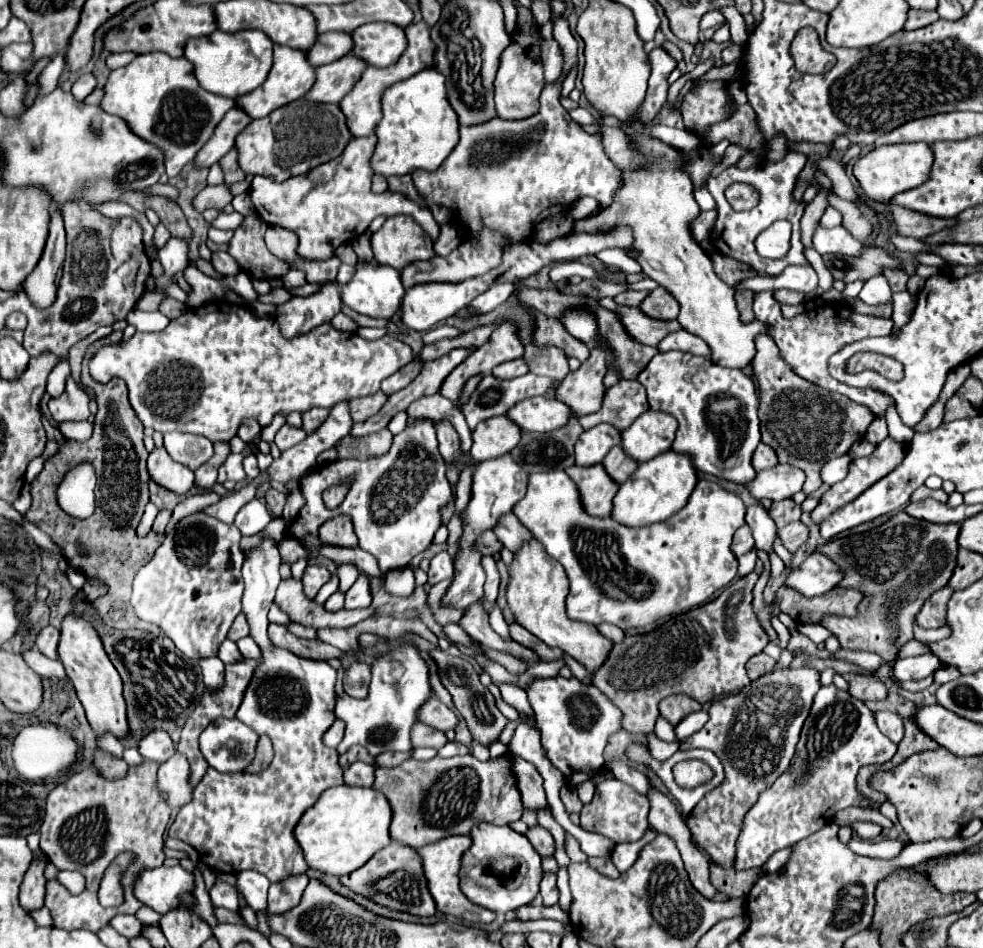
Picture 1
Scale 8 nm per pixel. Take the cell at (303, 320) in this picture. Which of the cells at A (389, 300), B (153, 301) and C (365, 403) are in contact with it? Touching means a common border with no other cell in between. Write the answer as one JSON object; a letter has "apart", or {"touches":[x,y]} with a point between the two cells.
{"A":{"touches":[340,294]},"B":"apart","C":"apart"}

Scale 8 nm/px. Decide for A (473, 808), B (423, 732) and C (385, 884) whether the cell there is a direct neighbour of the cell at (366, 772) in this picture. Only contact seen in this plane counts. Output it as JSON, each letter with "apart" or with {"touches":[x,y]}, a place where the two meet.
{"A":{"touches":[373,776]},"B":"apart","C":"apart"}

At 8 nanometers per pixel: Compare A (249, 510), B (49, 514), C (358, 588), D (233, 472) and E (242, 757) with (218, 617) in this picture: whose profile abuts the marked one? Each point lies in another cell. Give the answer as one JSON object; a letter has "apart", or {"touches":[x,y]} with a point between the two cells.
{"A":{"touches":[237,528]},"B":{"touches":[131,592]},"C":"apart","D":"apart","E":"apart"}

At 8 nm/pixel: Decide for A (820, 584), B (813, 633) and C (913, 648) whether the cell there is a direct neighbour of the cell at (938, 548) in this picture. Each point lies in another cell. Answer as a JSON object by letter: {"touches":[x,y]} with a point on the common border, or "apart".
{"A":{"touches":[835,561]},"B":{"touches":[825,628]},"C":{"touches":[903,647]}}

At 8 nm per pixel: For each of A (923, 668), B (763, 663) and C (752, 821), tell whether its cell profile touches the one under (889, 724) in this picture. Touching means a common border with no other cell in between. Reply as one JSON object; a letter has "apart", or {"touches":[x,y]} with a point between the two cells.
{"A":"apart","B":"apart","C":{"touches":[881,732]}}

